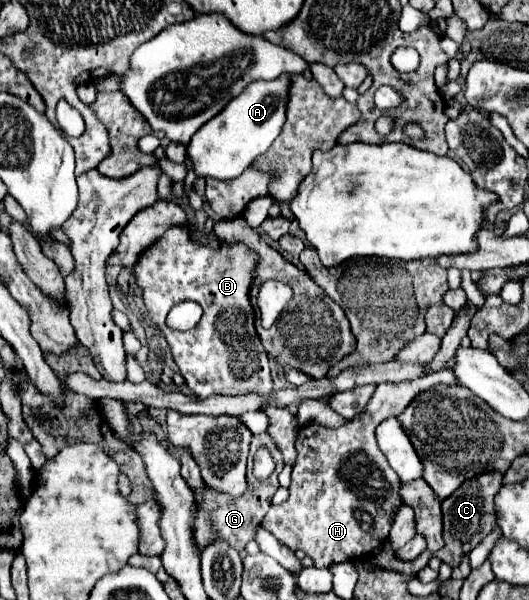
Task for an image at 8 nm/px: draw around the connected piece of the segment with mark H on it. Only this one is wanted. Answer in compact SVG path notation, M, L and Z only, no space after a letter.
M441 370L437 374L429 374L417 380L397 382L397 384L379 384L373 392L373 398L365 406L357 418L345 422L339 428L321 428L321 426L305 426L299 430L297 436L297 462L293 464L291 486L289 486L289 500L281 505L271 505L269 512L263 518L263 526L287 548L303 550L307 556L313 558L317 568L329 568L333 562L347 562L353 558L369 556L375 548L383 546L389 536L395 512L401 506L399 500L399 476L391 470L385 456L381 454L379 446L375 444L375 426L385 418L397 416L405 410L405 406L421 392L437 386L459 384L451 370Z

